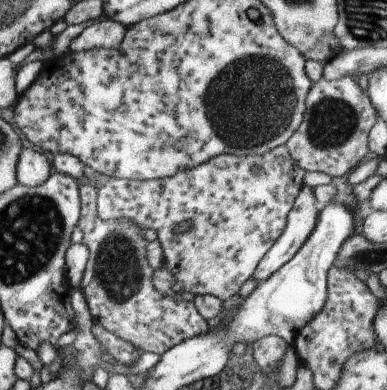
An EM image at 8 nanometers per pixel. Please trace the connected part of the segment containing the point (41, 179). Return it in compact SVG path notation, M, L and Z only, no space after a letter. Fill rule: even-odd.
M23 148L16 167L18 183L27 187L44 184L52 174L52 163L35 148Z

